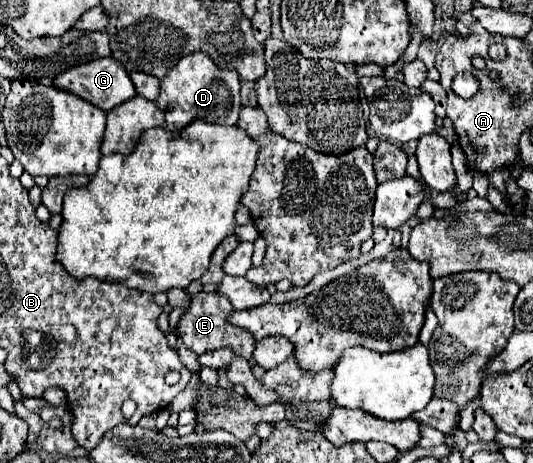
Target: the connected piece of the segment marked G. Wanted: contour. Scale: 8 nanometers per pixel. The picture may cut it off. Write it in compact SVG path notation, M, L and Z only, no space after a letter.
M111 56L103 58L103 60L91 60L87 64L79 64L75 68L69 68L67 72L63 72L55 78L55 86L81 96L83 100L99 106L105 112L109 112L117 104L121 104L121 102L125 102L125 100L129 100L137 94L127 70L123 68L123 64L119 64L119 60L115 60Z

